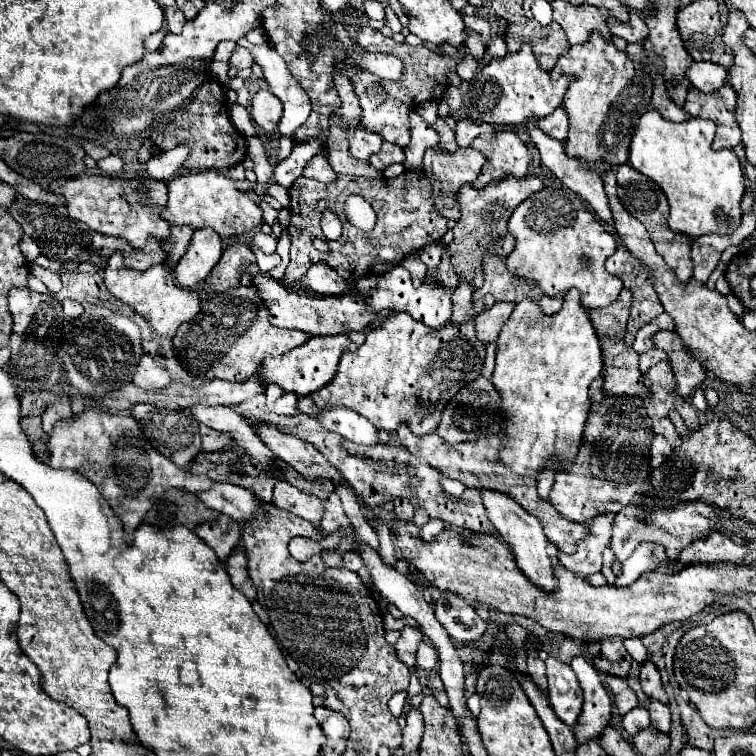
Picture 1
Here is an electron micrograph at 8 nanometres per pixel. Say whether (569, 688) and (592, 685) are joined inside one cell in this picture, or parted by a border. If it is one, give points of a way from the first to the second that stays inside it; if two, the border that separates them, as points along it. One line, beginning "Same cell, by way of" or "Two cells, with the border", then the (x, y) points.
Two cells, with the border (570, 665), (576, 673), (578, 682), (583, 690), (582, 711), (573, 728)

